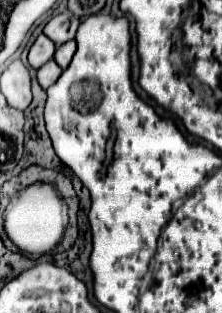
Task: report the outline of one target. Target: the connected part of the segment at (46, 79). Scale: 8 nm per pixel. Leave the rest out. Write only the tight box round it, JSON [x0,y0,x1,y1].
[37,58,61,90]

